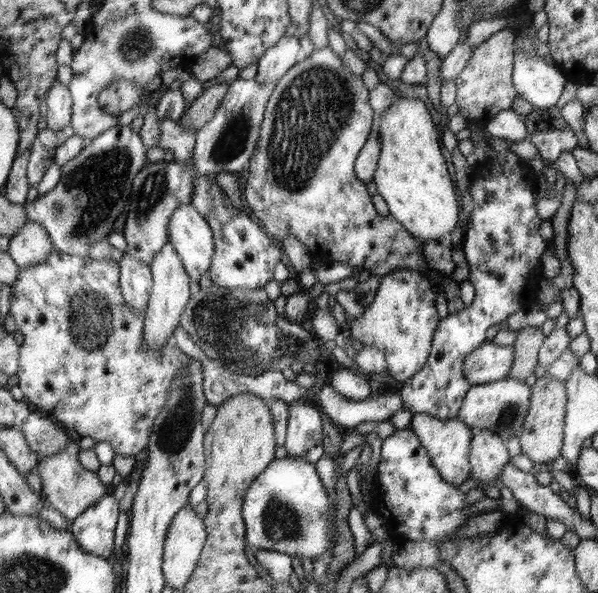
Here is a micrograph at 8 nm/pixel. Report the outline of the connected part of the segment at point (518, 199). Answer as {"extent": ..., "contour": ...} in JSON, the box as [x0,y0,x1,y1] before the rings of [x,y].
{"extent":[396,137,548,420],"contour":[[[492,137],[488,146],[497,152],[492,156],[495,168],[501,168],[503,176],[515,184],[511,184],[507,192],[511,202],[505,202],[505,198],[497,202],[497,214],[491,214],[491,204],[477,204],[469,218],[469,228],[463,234],[462,249],[469,264],[469,282],[476,290],[475,298],[471,306],[440,320],[426,365],[396,389],[401,395],[403,408],[441,420],[456,418],[467,391],[473,385],[463,374],[465,357],[487,342],[485,333],[489,327],[507,321],[507,317],[518,310],[537,304],[536,295],[543,276],[540,258],[548,241],[539,233],[542,219],[537,213],[537,190],[529,182],[523,182],[530,168],[520,154],[509,149],[505,139]]]}

